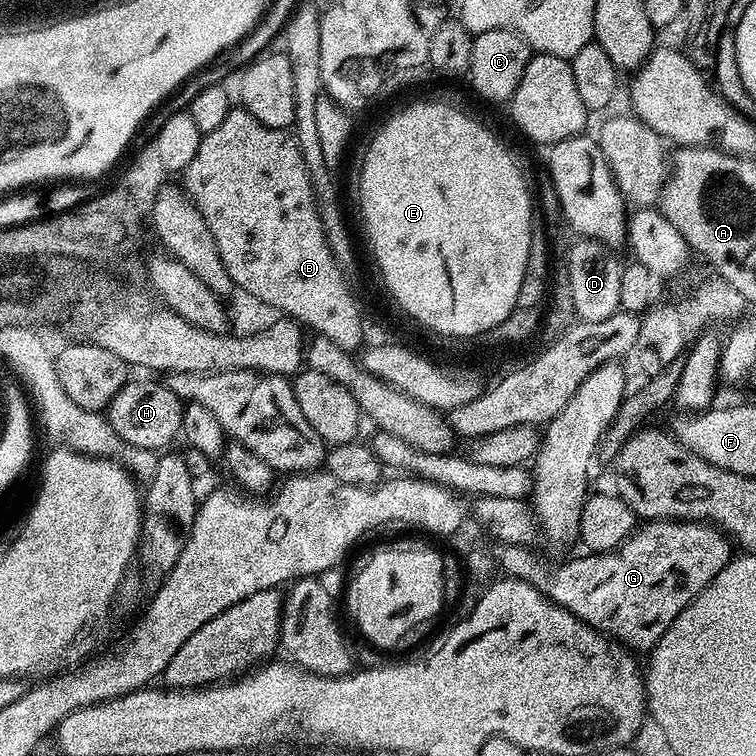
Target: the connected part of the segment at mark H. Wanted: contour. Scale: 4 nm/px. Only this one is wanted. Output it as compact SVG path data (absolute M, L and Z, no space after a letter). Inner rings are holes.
M129 379L108 403L106 419L116 436L129 448L144 448L155 453L181 435L184 426L185 405L168 388L167 383L155 384L152 380Z

